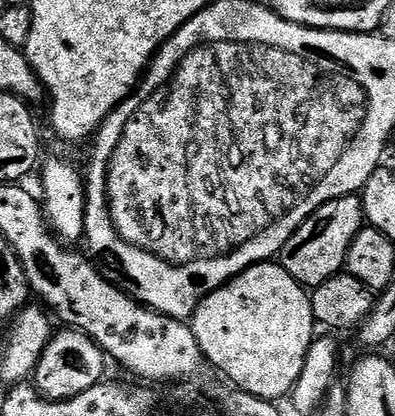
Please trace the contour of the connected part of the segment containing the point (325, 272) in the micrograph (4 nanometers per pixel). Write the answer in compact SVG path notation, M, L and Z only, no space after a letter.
M360 196L340 197L334 201L323 203L305 220L287 239L279 254L279 264L306 287L316 287L331 279L336 273L345 269L347 251L355 235L366 224L364 207Z

